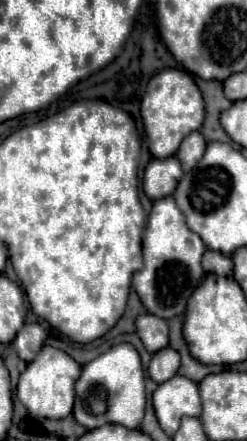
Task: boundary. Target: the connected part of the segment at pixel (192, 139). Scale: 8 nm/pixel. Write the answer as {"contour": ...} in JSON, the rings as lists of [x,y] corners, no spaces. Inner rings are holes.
{"contour":[[[192,132],[192,134],[188,134],[188,138],[184,138],[184,142],[176,154],[184,166],[184,172],[192,170],[192,166],[196,166],[196,162],[200,162],[200,158],[204,156],[204,150],[206,150],[206,140],[202,138],[200,132]]]}

